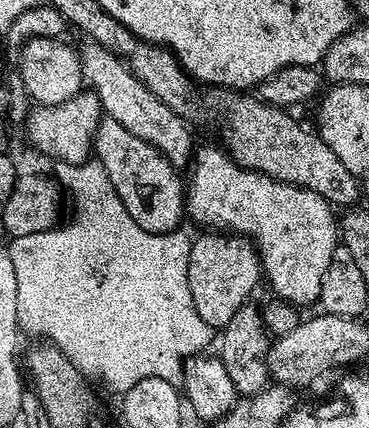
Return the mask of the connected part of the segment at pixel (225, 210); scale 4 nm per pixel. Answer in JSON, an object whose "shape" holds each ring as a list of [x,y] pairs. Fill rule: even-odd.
{"shape":[[[219,145],[204,146],[195,151],[191,163],[192,179],[186,182],[186,214],[190,219],[201,222],[204,228],[229,235],[247,236],[255,243],[260,255],[263,277],[272,285],[272,294],[277,299],[304,308],[317,301],[322,288],[322,276],[326,273],[326,264],[330,264],[334,248],[338,245],[338,218],[333,207],[318,192],[301,186],[291,186],[274,180],[265,174],[256,174],[249,184],[246,179],[228,178],[230,173],[241,173],[242,167],[236,163]]]}

